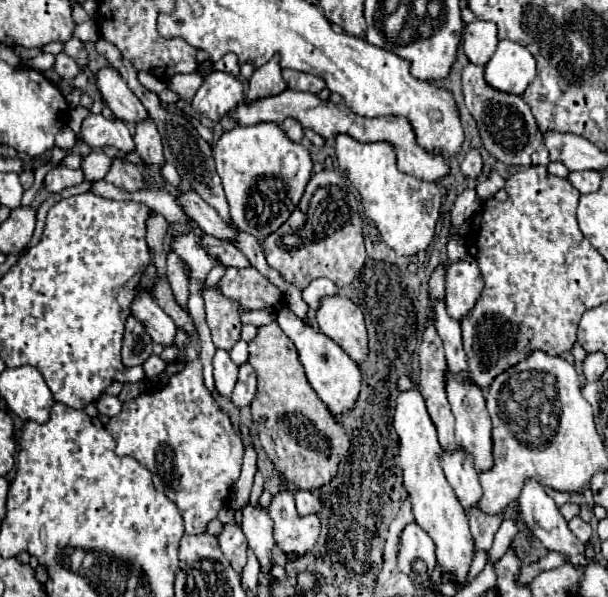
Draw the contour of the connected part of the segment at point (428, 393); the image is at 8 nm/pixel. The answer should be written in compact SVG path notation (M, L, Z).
M428 320L424 340L420 346L420 378L418 384L422 386L422 394L426 400L428 414L438 430L438 440L442 450L450 452L456 450L454 440L454 416L450 412L450 404L444 392L444 370L446 370L446 356L442 350L442 340L438 338L432 322Z

